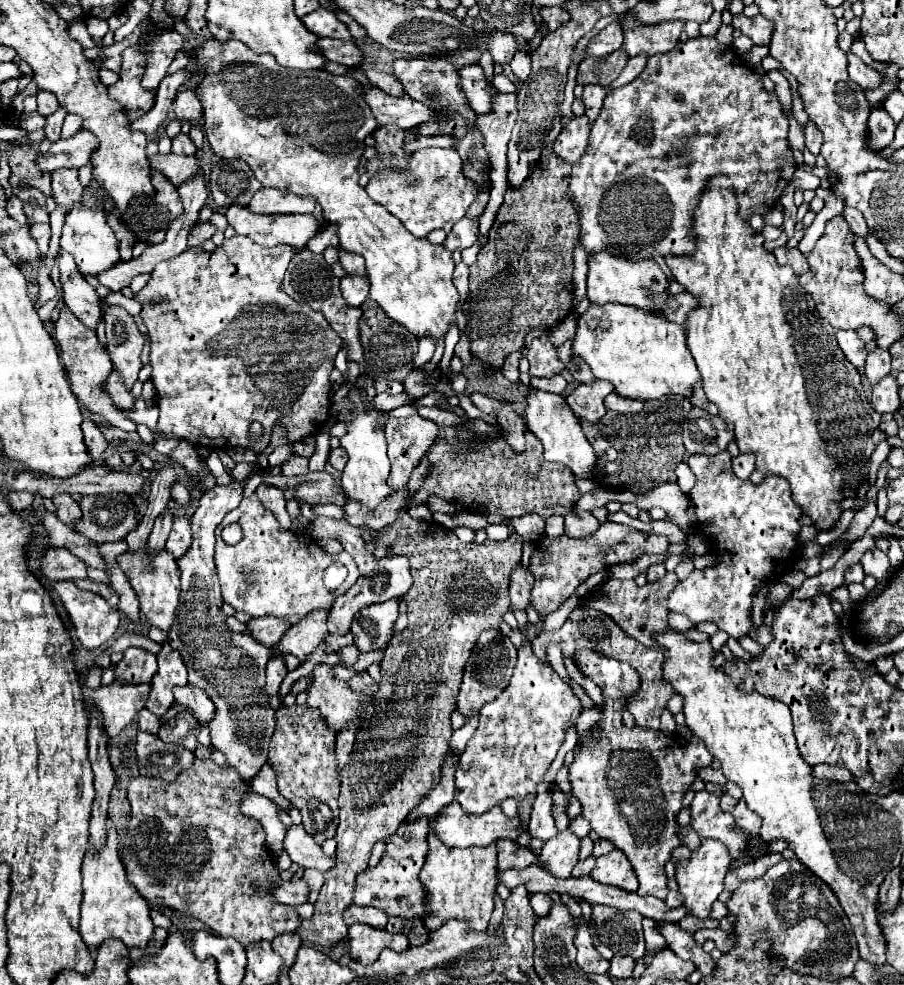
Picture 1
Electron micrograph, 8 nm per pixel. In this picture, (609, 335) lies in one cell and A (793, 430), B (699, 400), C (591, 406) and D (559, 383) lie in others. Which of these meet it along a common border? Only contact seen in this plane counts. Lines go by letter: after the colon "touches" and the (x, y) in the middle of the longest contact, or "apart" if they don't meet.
A: touches (691, 353)
B: touches (692, 388)
C: touches (608, 381)
D: apart

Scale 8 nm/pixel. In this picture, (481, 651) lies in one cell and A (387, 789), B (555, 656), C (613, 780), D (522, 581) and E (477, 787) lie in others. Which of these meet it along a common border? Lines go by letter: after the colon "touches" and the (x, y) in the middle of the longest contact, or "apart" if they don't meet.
A: touches (466, 662)
B: apart
C: apart
D: apart
E: touches (508, 682)

